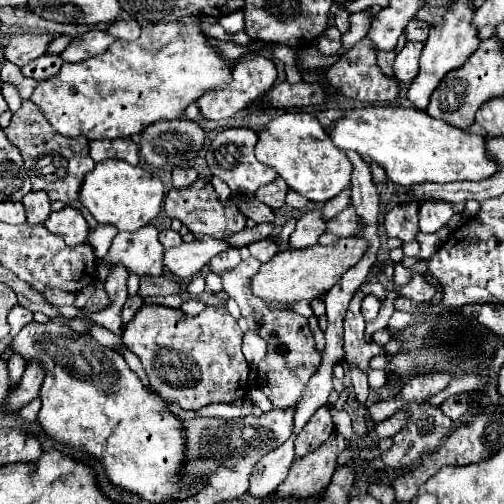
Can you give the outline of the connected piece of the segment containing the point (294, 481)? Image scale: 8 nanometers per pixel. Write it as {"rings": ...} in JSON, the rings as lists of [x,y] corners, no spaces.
{"rings":[[[334,432],[324,444],[320,444],[314,452],[296,458],[288,470],[288,478],[278,486],[280,496],[296,496],[306,498],[318,494],[332,480],[336,470],[336,460],[340,452],[348,446],[346,438],[340,432]]]}

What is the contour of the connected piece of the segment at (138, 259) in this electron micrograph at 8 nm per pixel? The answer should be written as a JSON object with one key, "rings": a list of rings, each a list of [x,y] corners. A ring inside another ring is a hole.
{"rings":[[[146,224],[136,232],[118,232],[103,260],[124,264],[138,276],[162,276],[162,252],[156,226]]]}

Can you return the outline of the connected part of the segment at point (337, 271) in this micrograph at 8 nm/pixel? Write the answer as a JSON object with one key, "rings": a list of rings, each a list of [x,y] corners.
{"rings":[[[358,236],[342,238],[334,246],[318,244],[302,250],[288,248],[284,252],[278,252],[270,262],[260,266],[258,274],[250,282],[250,290],[254,296],[266,302],[280,302],[284,306],[292,306],[294,302],[300,300],[312,302],[320,298],[324,292],[328,292],[342,278],[342,274],[360,260],[364,250],[366,250],[366,242]]]}

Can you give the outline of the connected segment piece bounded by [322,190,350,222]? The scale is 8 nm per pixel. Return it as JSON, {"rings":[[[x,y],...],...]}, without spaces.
{"rings":[[[344,190],[342,194],[338,194],[334,200],[330,200],[330,202],[326,202],[324,204],[324,210],[322,210],[322,218],[328,222],[328,220],[332,220],[336,214],[340,214],[346,206],[350,204],[350,192],[348,190]]]}

